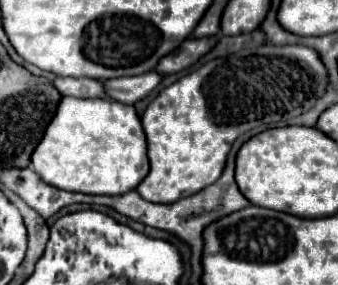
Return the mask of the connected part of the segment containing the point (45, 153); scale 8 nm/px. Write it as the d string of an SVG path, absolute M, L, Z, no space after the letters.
M65 96L61 100L61 106L57 108L57 114L53 116L53 122L45 132L45 138L39 142L37 150L33 152L31 162L33 168L41 174L41 178L45 178L45 182L57 188L65 188L69 192L83 192L83 194L119 196L135 190L149 172L147 140L135 108L107 98L81 100L81 98Z

